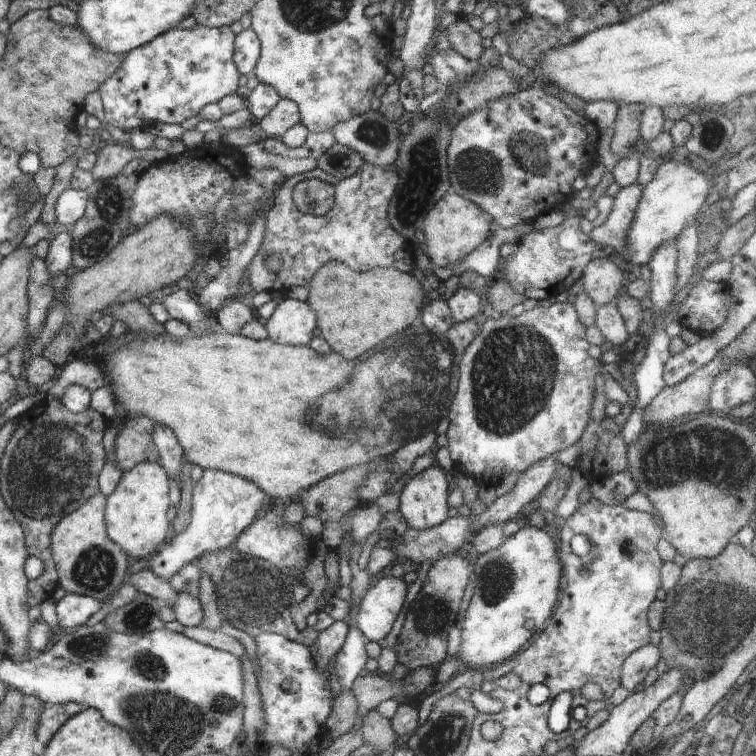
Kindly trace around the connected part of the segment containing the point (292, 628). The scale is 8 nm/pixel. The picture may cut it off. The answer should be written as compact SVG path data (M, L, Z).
M235 547L205 553L199 560L200 575L211 580L215 587L218 611L230 626L250 636L258 636L264 632L277 633L308 648L316 643L320 632L308 626L300 632L293 622L290 612L293 603L292 578L284 575L270 562L239 553Z

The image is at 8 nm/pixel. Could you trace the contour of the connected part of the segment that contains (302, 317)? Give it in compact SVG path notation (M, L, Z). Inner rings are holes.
M284 298L274 310L274 314L264 321L267 331L267 339L282 345L309 346L313 340L314 329L317 327L317 319L307 302L299 302Z

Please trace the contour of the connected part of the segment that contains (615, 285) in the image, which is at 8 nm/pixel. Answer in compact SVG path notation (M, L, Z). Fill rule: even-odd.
M597 253L584 268L581 277L584 291L597 307L615 301L624 292L624 274L612 260Z

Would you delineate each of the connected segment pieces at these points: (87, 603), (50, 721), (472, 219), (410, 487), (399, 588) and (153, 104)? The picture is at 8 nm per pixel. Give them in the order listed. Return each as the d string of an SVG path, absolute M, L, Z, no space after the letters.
M67 593L66 596L56 604L58 627L62 627L64 632L70 632L83 626L94 614L96 614L96 612L98 612L101 608L101 604L102 602L87 595Z
M67 703L64 705L46 706L39 716L37 730L37 750L41 751L50 743L50 740L58 733L58 730L73 717L88 708L83 703Z
M450 191L444 194L426 216L423 231L426 243L421 248L436 268L450 267L479 248L491 234L491 220L475 203Z
M432 465L407 482L399 497L399 512L408 527L430 529L449 518L446 479L442 467Z
M390 576L380 578L373 585L353 614L353 626L368 642L380 644L402 610L408 586L402 578Z
M196 25L191 30L183 30L180 28L174 28L170 31L164 32L164 34L159 35L157 38L154 38L151 42L148 42L145 46L140 46L135 50L132 50L130 53L127 53L124 58L120 69L117 71L116 75L113 75L111 78L108 78L97 91L101 97L101 102L104 110L104 120L107 123L107 126L113 128L119 128L120 130L132 132L135 129L144 129L149 130L149 128L154 127L158 124L180 124L182 125L184 121L198 115L200 110L204 109L204 106L207 106L211 103L218 103L222 98L225 98L227 95L233 94L239 88L238 79L240 78L239 71L235 66L233 55L234 55L234 46L233 42L235 40L235 34L232 32L229 26L224 26L221 28L215 27L204 27L201 25Z

